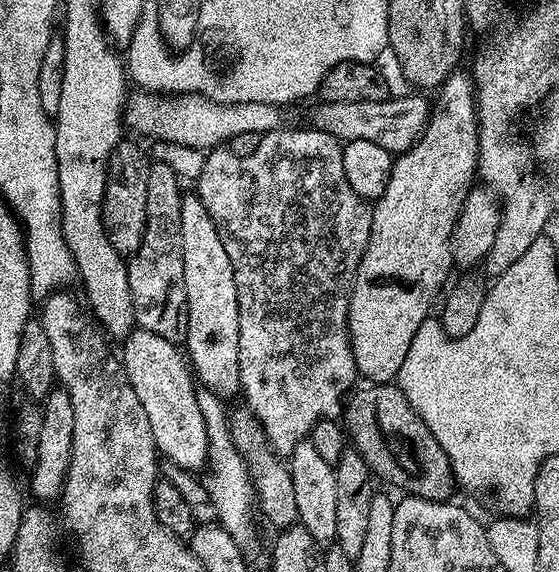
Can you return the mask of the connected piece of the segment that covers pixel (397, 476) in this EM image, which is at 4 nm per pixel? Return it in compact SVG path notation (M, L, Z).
M375 383L361 385L348 396L343 407L343 426L351 440L352 446L367 461L367 465L373 471L378 480L386 479L397 487L402 487L405 493L417 495L420 499L448 500L455 487L453 466L443 451L443 445L435 441L435 433L427 429L423 417L415 411L413 406L405 400L405 394L400 387L393 383Z

